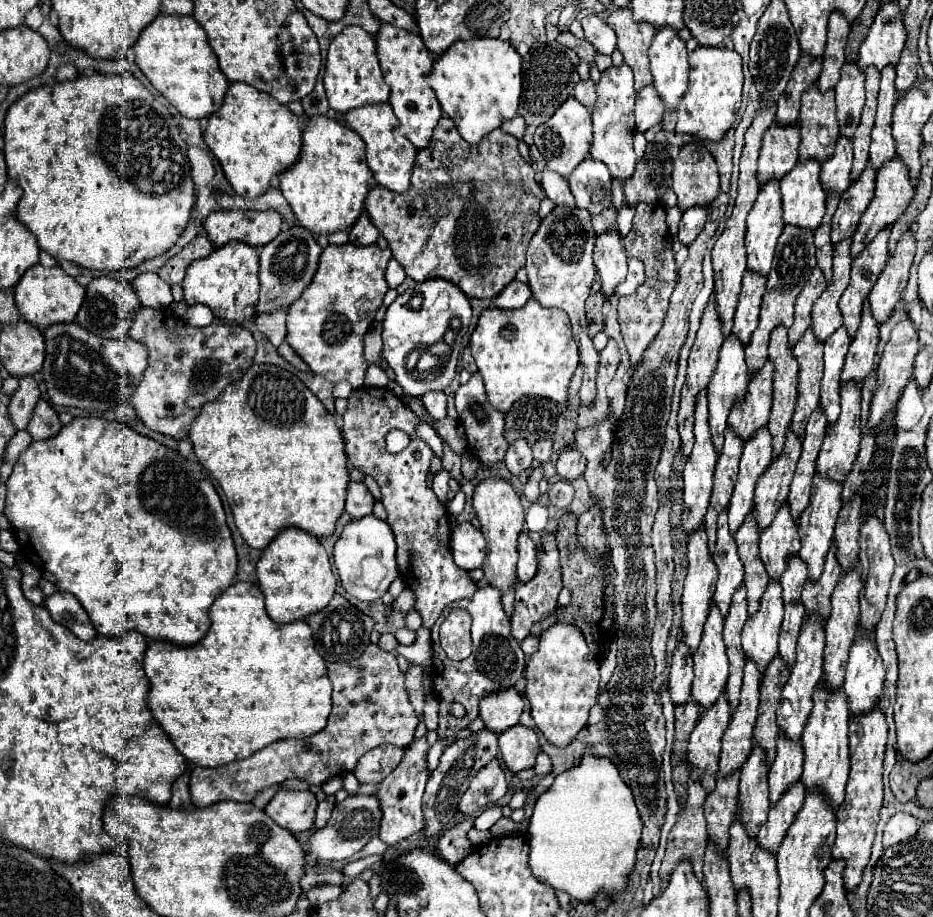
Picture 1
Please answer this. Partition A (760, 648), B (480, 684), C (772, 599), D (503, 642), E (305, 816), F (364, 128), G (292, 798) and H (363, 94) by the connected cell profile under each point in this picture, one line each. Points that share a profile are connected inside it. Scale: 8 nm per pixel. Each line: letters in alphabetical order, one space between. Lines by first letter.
A C
B D
E G
F
H

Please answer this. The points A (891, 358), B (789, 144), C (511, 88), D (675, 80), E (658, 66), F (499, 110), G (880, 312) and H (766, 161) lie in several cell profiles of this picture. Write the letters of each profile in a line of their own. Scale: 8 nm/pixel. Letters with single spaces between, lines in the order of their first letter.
A
B H
C F
D E
G

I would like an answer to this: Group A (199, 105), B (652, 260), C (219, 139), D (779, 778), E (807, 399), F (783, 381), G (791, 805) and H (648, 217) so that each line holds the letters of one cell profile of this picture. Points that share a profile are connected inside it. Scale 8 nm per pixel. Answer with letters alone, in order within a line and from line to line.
A
B H
C
D
E
F
G

